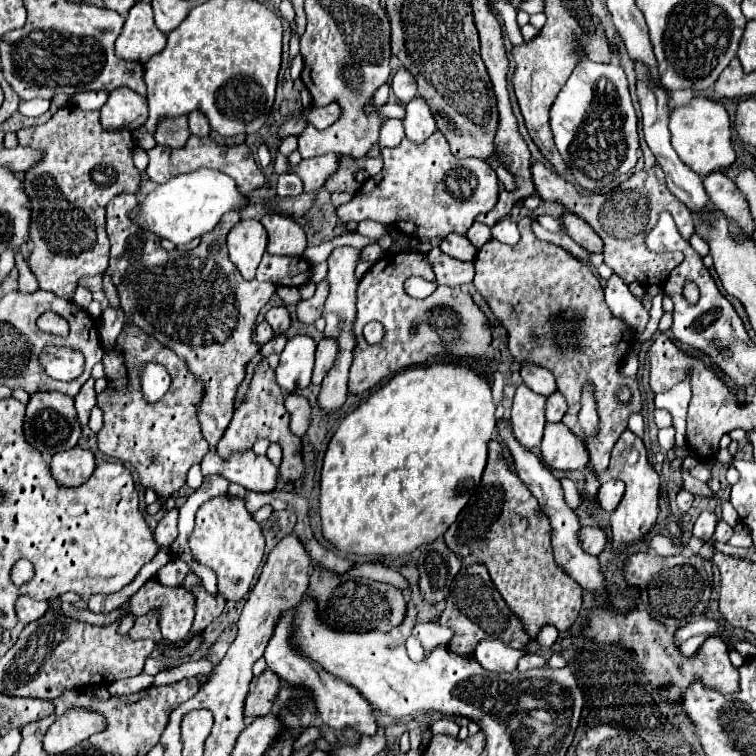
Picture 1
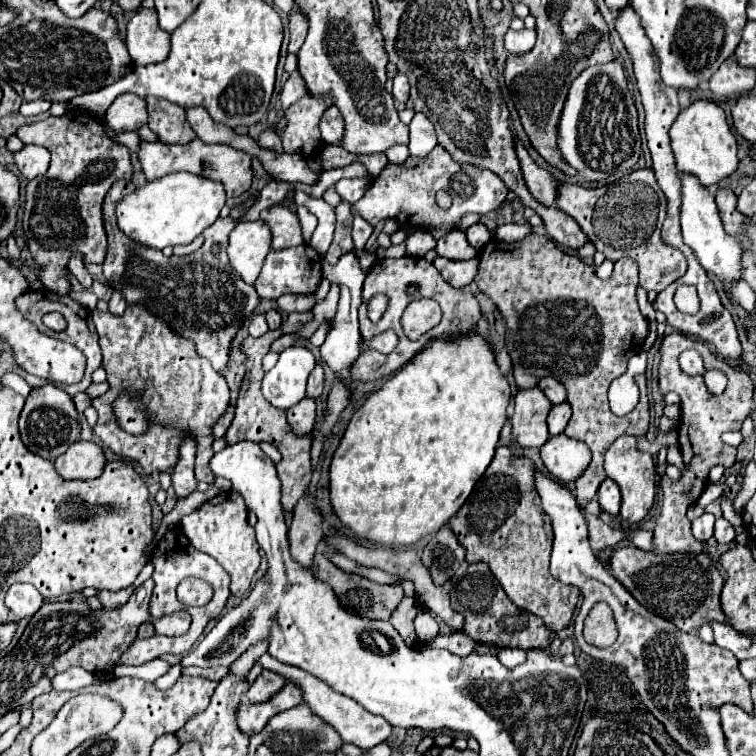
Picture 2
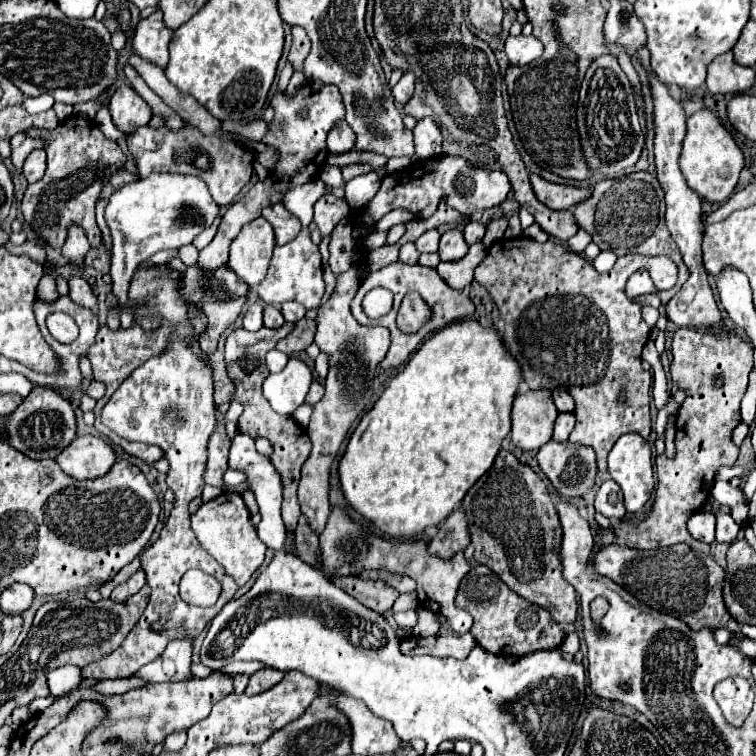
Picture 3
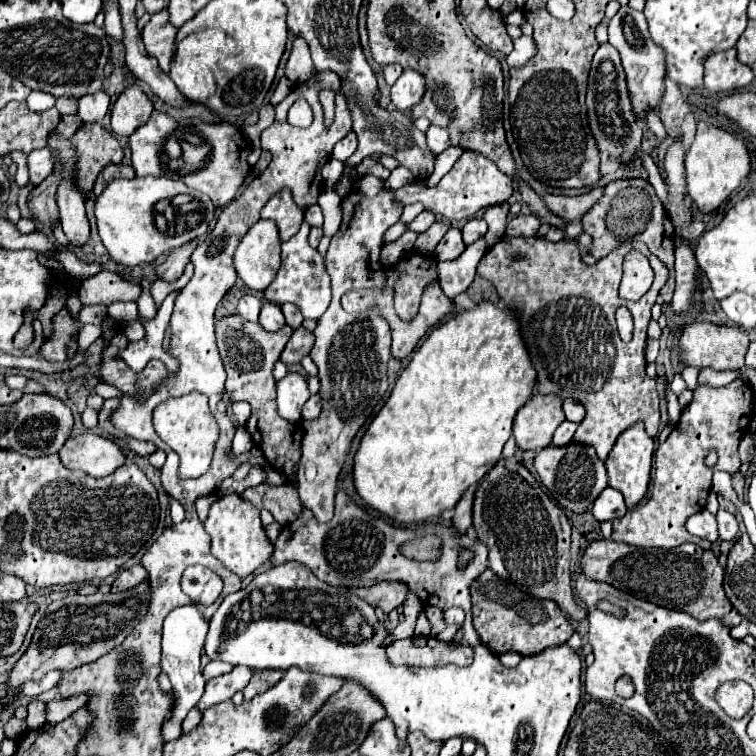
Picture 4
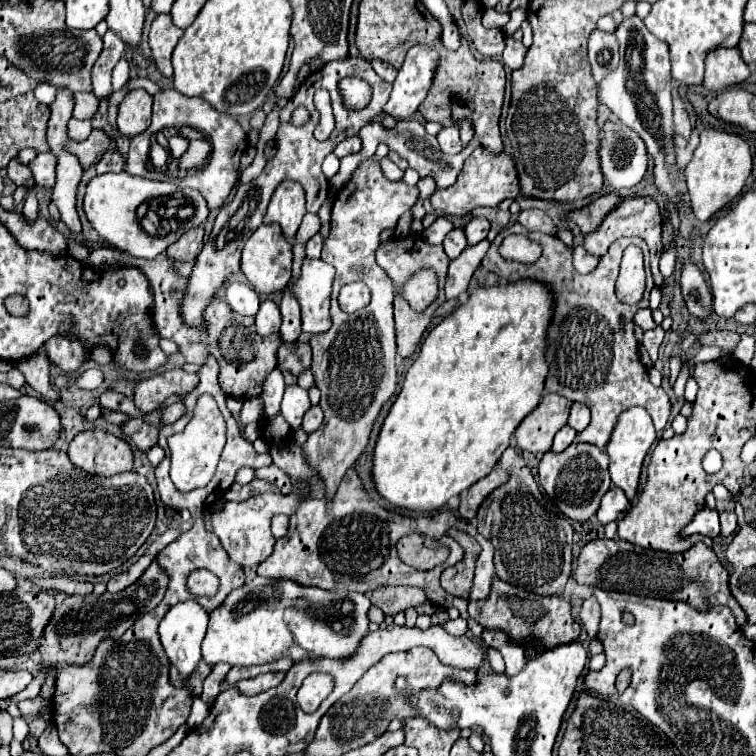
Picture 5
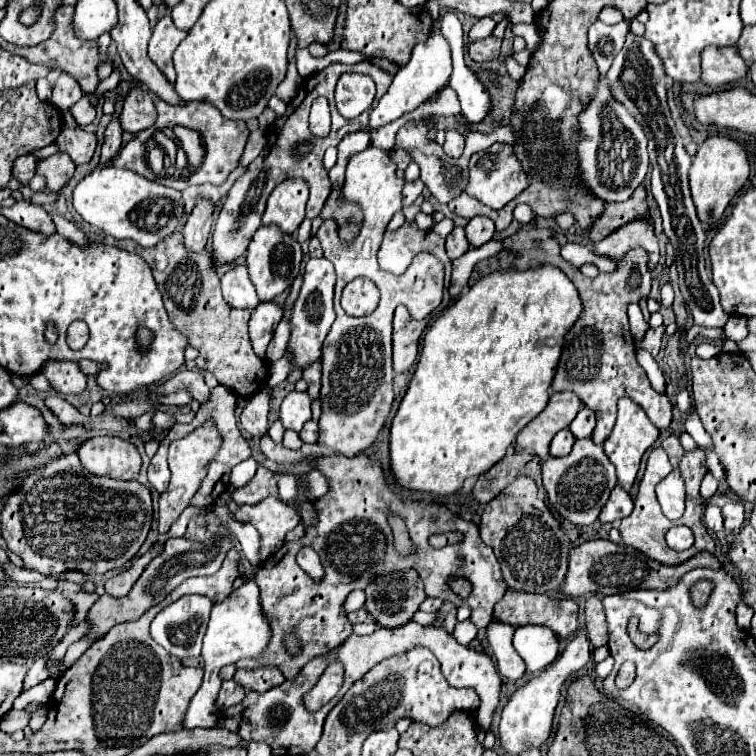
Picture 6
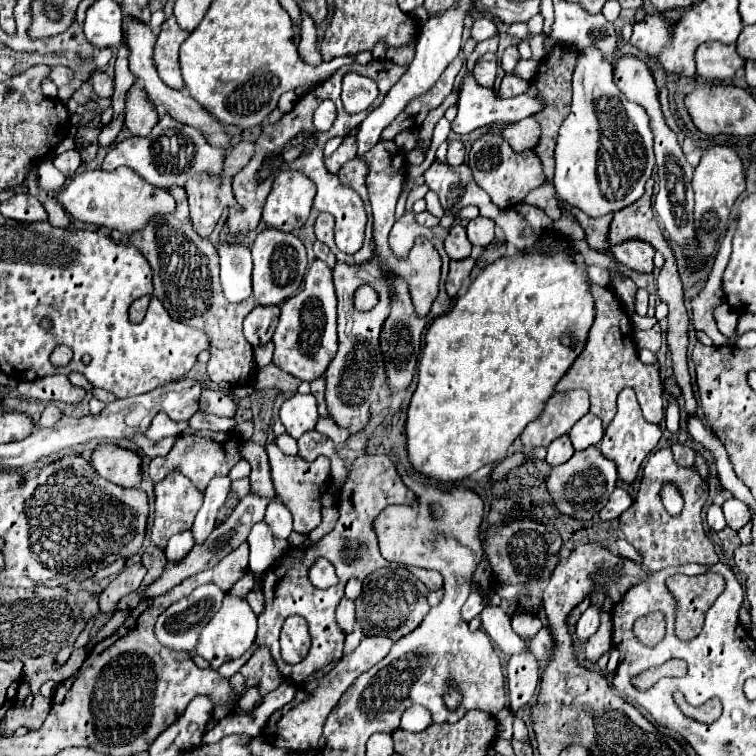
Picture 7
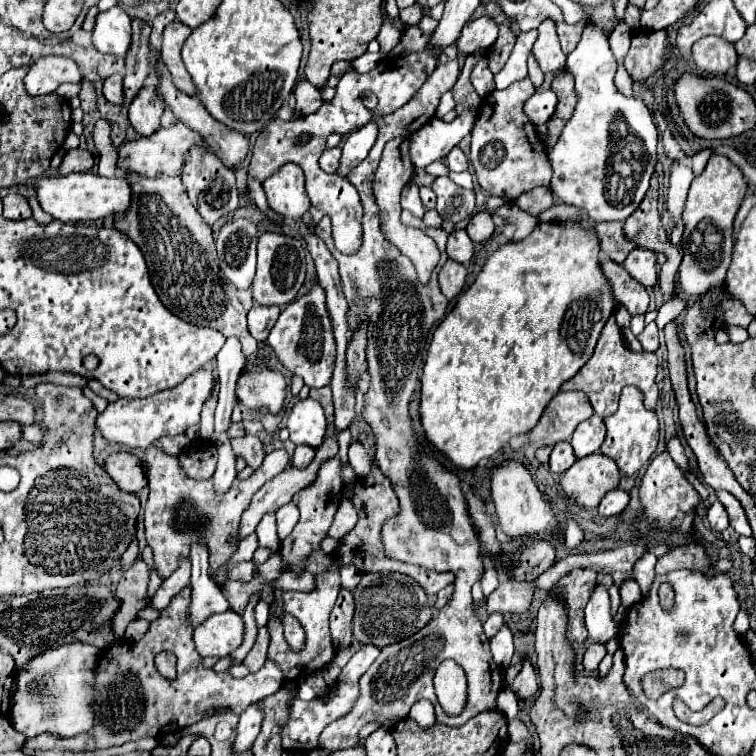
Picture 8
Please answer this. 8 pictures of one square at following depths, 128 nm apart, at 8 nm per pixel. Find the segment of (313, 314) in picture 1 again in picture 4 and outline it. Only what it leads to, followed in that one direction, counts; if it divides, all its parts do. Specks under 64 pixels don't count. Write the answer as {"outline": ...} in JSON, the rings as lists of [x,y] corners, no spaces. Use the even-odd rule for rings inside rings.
{"outline":[[[228,316],[216,322],[216,342],[226,368],[226,392],[230,400],[244,400],[252,406],[252,416],[246,422],[246,430],[252,440],[262,448],[264,458],[286,476],[286,484],[296,488],[296,470],[302,460],[302,426],[290,424],[276,410],[276,390],[272,366],[280,358],[284,344],[290,340],[292,328],[284,326],[276,332],[266,332],[260,324],[248,324],[244,318]]]}

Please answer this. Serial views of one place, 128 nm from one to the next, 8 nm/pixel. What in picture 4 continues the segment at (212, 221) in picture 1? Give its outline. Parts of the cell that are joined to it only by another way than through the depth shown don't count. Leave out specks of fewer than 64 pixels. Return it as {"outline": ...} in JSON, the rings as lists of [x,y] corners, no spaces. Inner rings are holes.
{"outline":[[[166,176],[112,180],[96,200],[100,238],[112,260],[124,268],[152,262],[164,250],[180,248],[182,244],[204,236],[212,218],[214,204],[204,192]]]}

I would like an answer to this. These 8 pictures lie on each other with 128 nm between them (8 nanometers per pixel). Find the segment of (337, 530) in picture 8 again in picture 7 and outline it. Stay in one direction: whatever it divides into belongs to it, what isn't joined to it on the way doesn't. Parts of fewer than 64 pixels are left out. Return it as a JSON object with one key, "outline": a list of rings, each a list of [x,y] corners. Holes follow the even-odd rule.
{"outline":[[[322,508],[322,521],[320,522],[320,526],[314,528],[314,530],[308,534],[308,538],[310,538],[312,542],[320,540],[320,536],[328,534],[328,532],[334,528],[334,524],[336,524],[336,508]]]}

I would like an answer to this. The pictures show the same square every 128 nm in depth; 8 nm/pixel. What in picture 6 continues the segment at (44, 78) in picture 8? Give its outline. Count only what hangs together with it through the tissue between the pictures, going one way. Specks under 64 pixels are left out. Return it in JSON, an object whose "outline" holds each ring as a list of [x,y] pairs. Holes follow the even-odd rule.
{"outline":[[[60,74],[58,80],[56,80],[56,86],[54,86],[54,94],[52,94],[52,104],[58,108],[58,110],[70,110],[80,98],[82,98],[82,90],[80,90],[80,84],[68,76],[68,74]]]}

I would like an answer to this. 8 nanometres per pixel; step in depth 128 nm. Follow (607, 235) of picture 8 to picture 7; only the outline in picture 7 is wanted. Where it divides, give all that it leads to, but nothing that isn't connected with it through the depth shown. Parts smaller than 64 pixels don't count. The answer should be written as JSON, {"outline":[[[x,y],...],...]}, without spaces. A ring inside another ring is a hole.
{"outline":[[[560,200],[560,206],[566,208],[582,226],[582,230],[586,232],[586,242],[590,248],[596,248],[596,250],[608,250],[608,242],[606,242],[606,234],[608,234],[608,224],[612,220],[610,214],[606,216],[600,216],[600,218],[588,218],[584,212],[580,212],[578,208],[570,208],[568,204],[564,204]]]}

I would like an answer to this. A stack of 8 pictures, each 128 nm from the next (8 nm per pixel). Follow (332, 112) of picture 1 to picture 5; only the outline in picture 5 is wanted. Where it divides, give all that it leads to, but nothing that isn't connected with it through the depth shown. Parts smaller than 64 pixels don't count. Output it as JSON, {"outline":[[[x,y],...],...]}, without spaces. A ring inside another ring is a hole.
{"outline":[[[352,136],[352,138],[346,138],[342,140],[336,148],[334,148],[334,154],[338,158],[344,158],[346,154],[352,154],[352,152],[358,152],[360,150],[360,138],[358,136]]]}

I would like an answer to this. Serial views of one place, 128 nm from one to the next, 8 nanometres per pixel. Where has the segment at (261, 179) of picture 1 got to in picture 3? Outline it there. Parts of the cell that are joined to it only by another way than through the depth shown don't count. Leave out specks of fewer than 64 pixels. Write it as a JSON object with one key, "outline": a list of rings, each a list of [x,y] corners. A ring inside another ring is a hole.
{"outline":[[[142,126],[136,132],[132,132],[126,138],[126,142],[128,142],[128,150],[134,156],[142,178],[150,176],[152,172],[194,174],[208,184],[214,200],[220,206],[230,204],[252,176],[252,152],[248,152],[246,148],[240,148],[240,144],[236,142],[228,142],[228,140],[224,142],[214,136],[202,136],[192,126],[186,126],[178,134],[170,132],[168,128],[154,130],[154,128]]]}

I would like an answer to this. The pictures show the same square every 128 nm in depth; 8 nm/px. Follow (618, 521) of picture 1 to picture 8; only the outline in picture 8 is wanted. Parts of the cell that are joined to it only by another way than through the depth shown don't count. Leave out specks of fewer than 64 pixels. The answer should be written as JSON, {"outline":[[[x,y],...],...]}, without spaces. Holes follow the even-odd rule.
{"outline":[[[626,386],[620,396],[620,408],[616,410],[614,416],[606,418],[604,424],[608,430],[606,430],[606,440],[600,448],[602,454],[616,460],[618,468],[626,476],[634,476],[648,462],[648,458],[654,454],[654,450],[658,446],[658,418],[656,418],[656,414],[652,414],[644,408],[642,394],[638,388]]]}

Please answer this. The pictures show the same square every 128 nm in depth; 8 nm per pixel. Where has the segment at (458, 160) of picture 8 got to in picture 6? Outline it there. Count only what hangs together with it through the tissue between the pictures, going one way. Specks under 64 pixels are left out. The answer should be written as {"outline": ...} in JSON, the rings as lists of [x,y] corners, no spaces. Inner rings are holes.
{"outline":[[[456,130],[446,132],[446,142],[444,142],[444,152],[450,158],[460,158],[464,152],[464,136]]]}

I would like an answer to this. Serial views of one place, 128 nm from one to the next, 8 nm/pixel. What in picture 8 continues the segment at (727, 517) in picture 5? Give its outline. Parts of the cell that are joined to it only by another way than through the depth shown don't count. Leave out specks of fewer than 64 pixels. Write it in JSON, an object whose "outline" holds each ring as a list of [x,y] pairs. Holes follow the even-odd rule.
{"outline":[[[718,490],[716,494],[718,494],[718,500],[722,502],[722,506],[724,506],[726,512],[728,512],[730,526],[732,526],[738,534],[750,536],[752,530],[750,530],[750,524],[748,524],[748,520],[746,520],[746,514],[744,514],[742,504],[740,504],[732,494],[728,494],[728,492],[724,492],[724,490]]]}

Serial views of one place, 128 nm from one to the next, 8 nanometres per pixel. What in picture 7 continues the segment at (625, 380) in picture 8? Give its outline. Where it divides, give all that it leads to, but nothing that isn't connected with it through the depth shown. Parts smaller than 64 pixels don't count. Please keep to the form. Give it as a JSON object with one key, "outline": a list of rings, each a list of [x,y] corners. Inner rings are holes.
{"outline":[[[590,284],[590,292],[594,298],[594,324],[588,332],[588,340],[584,352],[574,360],[570,370],[556,384],[556,392],[568,392],[582,388],[590,394],[590,412],[596,414],[604,426],[608,426],[616,416],[616,396],[622,388],[632,388],[642,406],[644,418],[648,422],[662,422],[662,382],[658,364],[642,364],[634,344],[634,328],[628,320],[626,310],[620,306],[618,296],[612,286],[602,288],[598,284]]]}

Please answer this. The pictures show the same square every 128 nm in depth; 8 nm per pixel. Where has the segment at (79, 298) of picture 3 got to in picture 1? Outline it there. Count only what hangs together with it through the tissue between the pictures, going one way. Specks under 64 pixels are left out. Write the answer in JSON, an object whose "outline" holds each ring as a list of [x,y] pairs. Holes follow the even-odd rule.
{"outline":[[[132,324],[122,330],[114,352],[104,356],[102,362],[108,388],[98,394],[98,408],[104,412],[104,426],[98,432],[98,448],[110,458],[136,464],[140,486],[152,488],[158,494],[158,500],[166,506],[170,494],[184,486],[188,468],[198,464],[208,452],[208,442],[202,438],[196,418],[196,402],[200,402],[202,384],[192,380],[184,360],[180,360],[170,348],[152,340],[152,336],[140,332],[140,328]],[[142,362],[164,364],[172,376],[172,388],[156,404],[146,404],[142,398]]]}

